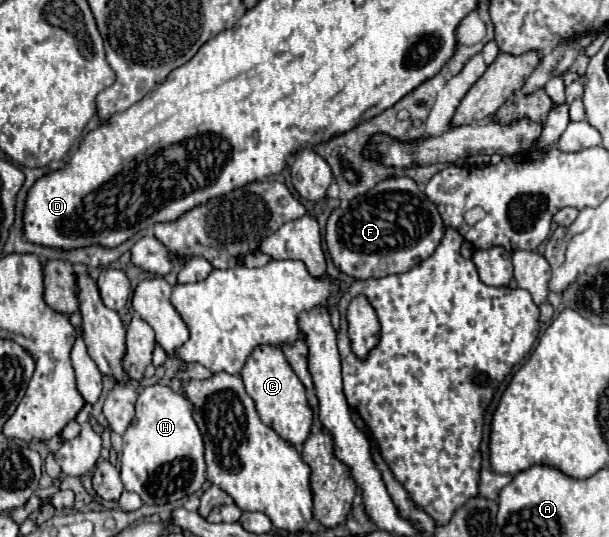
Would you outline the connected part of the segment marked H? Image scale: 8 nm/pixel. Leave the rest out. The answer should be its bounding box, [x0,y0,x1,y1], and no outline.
[121,384,205,504]

